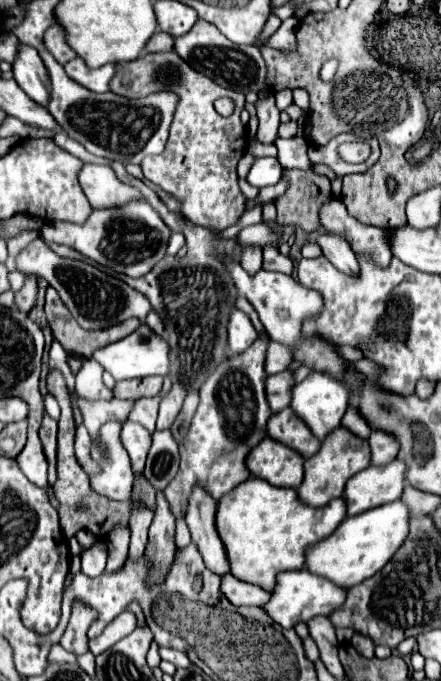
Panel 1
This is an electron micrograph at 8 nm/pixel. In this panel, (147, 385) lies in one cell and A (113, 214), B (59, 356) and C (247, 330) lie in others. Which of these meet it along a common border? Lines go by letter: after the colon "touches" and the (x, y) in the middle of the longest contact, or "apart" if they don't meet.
A: apart
B: apart
C: apart

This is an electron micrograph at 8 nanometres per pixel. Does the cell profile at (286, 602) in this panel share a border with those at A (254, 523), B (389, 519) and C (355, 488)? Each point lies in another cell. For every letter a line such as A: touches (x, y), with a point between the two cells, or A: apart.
A: touches (284, 571)
B: touches (325, 577)
C: apart

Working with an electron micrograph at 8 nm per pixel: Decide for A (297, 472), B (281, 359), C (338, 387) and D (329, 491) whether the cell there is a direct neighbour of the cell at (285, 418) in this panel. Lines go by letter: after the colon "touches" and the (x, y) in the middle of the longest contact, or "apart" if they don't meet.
A: touches (287, 445)
B: apart
C: touches (305, 423)
D: touches (316, 453)

